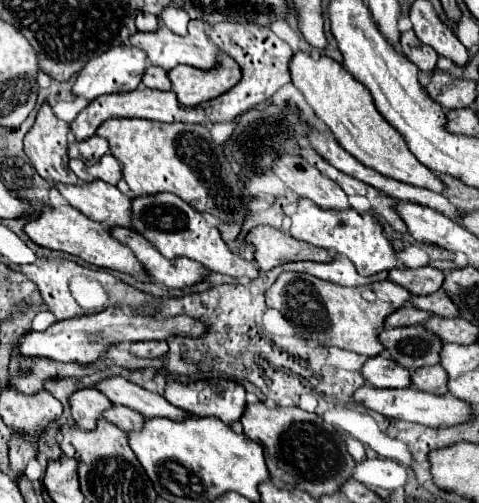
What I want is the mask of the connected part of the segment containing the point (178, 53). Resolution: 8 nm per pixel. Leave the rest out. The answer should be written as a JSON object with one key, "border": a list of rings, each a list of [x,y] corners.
{"border":[[[190,20],[186,36],[174,34],[170,28],[166,28],[166,24],[160,24],[160,28],[156,32],[132,34],[130,44],[136,48],[142,48],[148,54],[150,64],[156,64],[164,70],[172,70],[178,64],[188,64],[188,66],[194,66],[200,70],[214,70],[220,66],[220,60],[222,60],[222,52],[208,40],[208,36],[202,30],[202,22],[198,22],[198,20]]]}

